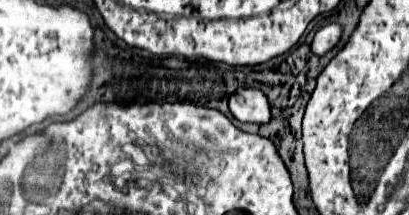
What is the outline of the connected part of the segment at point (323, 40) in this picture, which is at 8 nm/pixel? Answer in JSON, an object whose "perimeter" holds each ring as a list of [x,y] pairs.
{"perimeter":[[[330,23],[330,25],[322,27],[322,29],[314,35],[314,41],[312,41],[312,45],[310,45],[310,51],[312,51],[314,55],[322,57],[326,51],[330,51],[330,49],[338,43],[340,33],[342,33],[342,29],[340,29],[340,25],[336,25],[336,23]]]}

